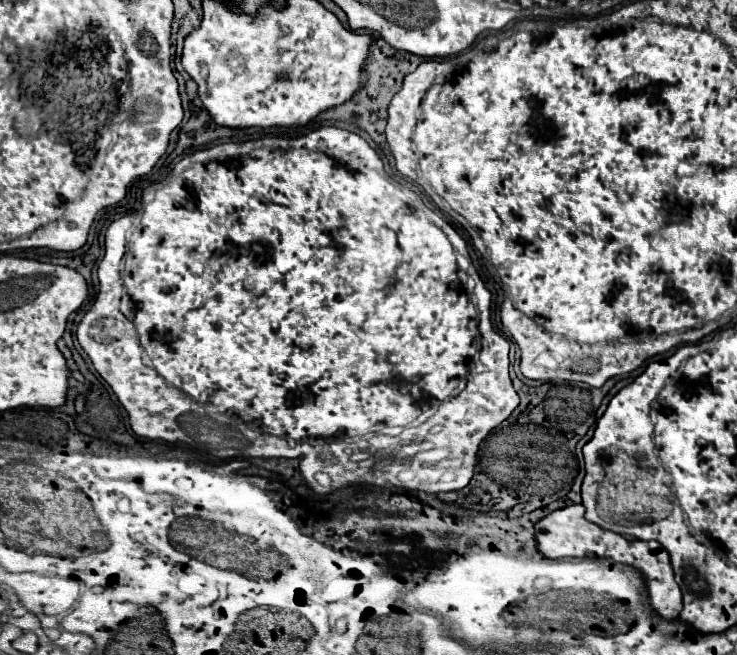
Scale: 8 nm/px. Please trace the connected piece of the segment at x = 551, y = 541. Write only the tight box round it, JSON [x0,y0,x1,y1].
[534,504,682,622]

